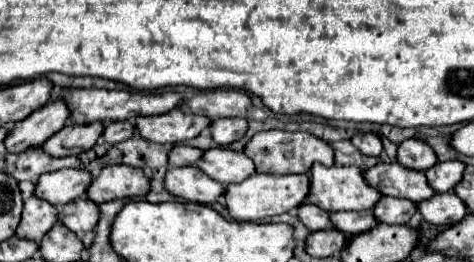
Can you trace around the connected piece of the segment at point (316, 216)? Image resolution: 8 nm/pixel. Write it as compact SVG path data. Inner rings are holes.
M303 203L299 207L299 219L311 229L311 231L319 231L319 229L329 229L333 227L331 217L327 211L315 207L313 203Z

